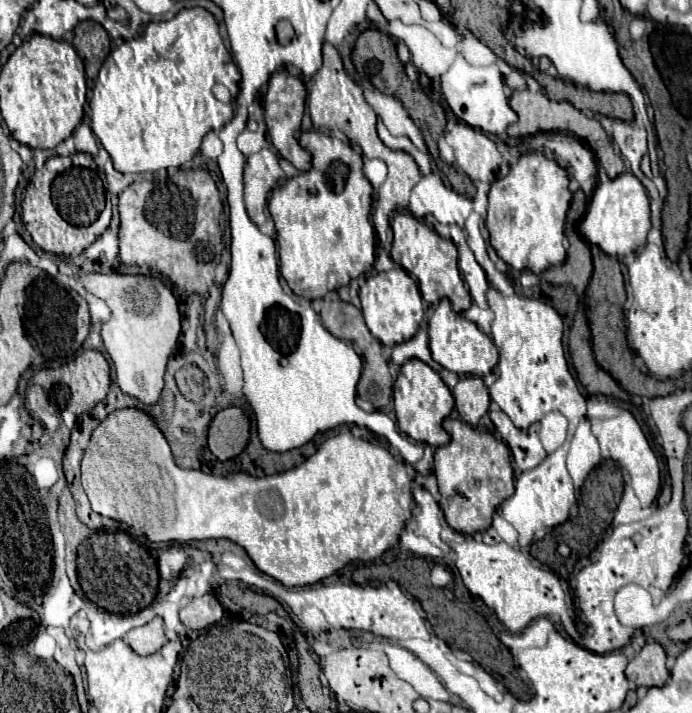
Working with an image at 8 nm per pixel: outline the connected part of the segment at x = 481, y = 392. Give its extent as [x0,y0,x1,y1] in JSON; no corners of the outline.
[454,376,490,424]

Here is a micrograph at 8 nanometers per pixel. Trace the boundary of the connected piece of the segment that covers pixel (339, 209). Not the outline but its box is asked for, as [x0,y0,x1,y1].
[268,130,376,300]

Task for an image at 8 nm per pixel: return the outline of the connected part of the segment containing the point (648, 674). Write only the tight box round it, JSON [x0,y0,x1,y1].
[626,642,668,686]

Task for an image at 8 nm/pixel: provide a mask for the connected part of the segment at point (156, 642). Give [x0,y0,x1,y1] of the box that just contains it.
[124,618,166,656]

